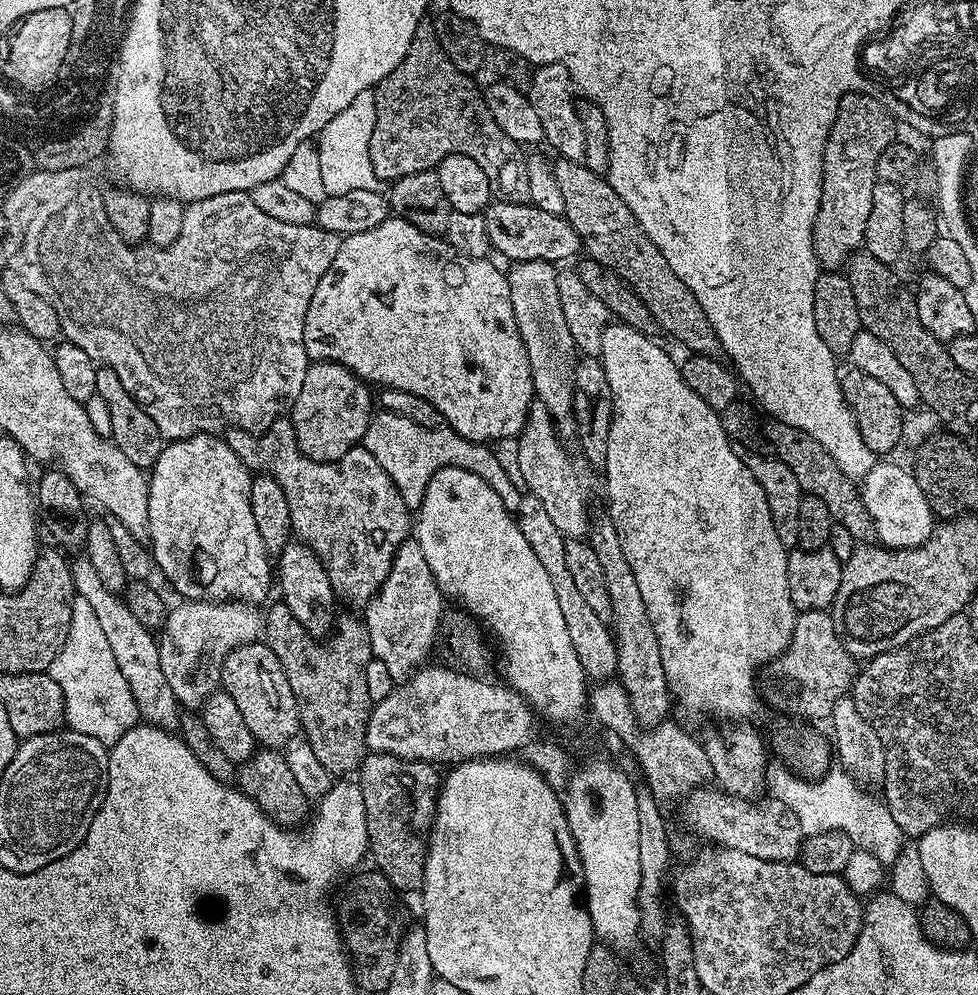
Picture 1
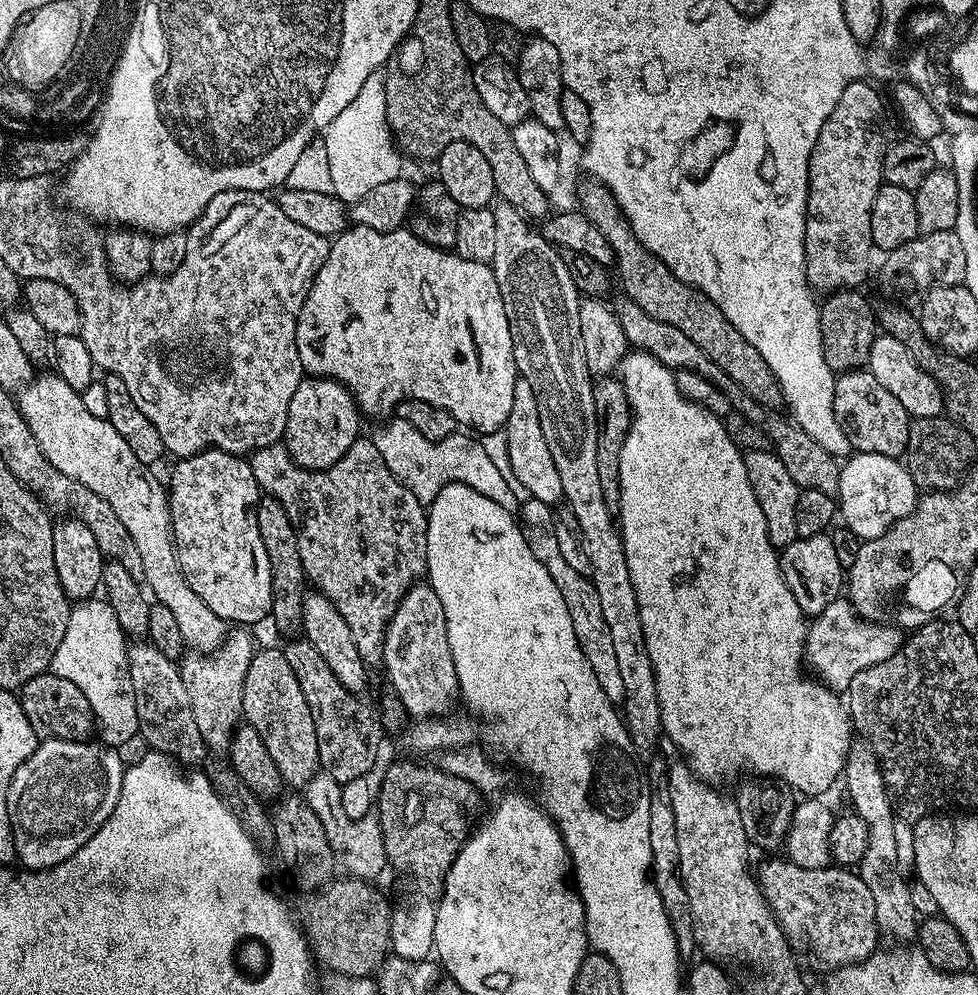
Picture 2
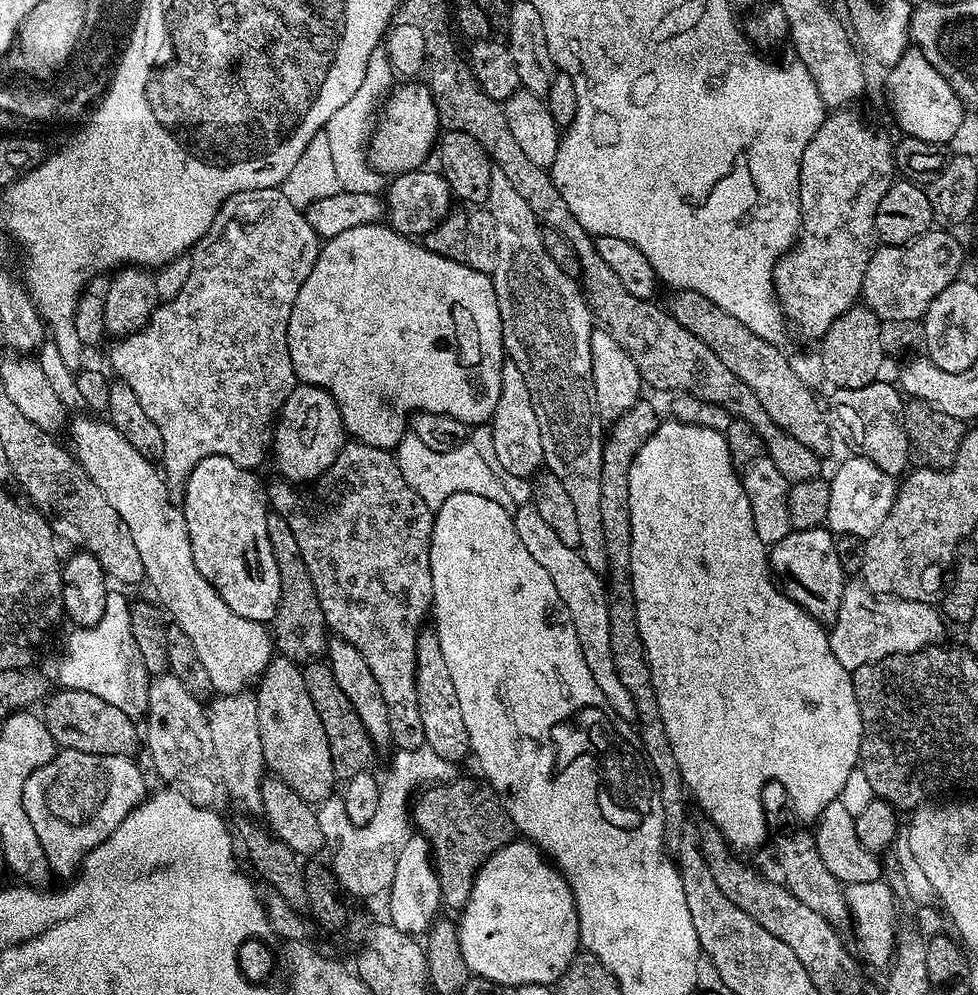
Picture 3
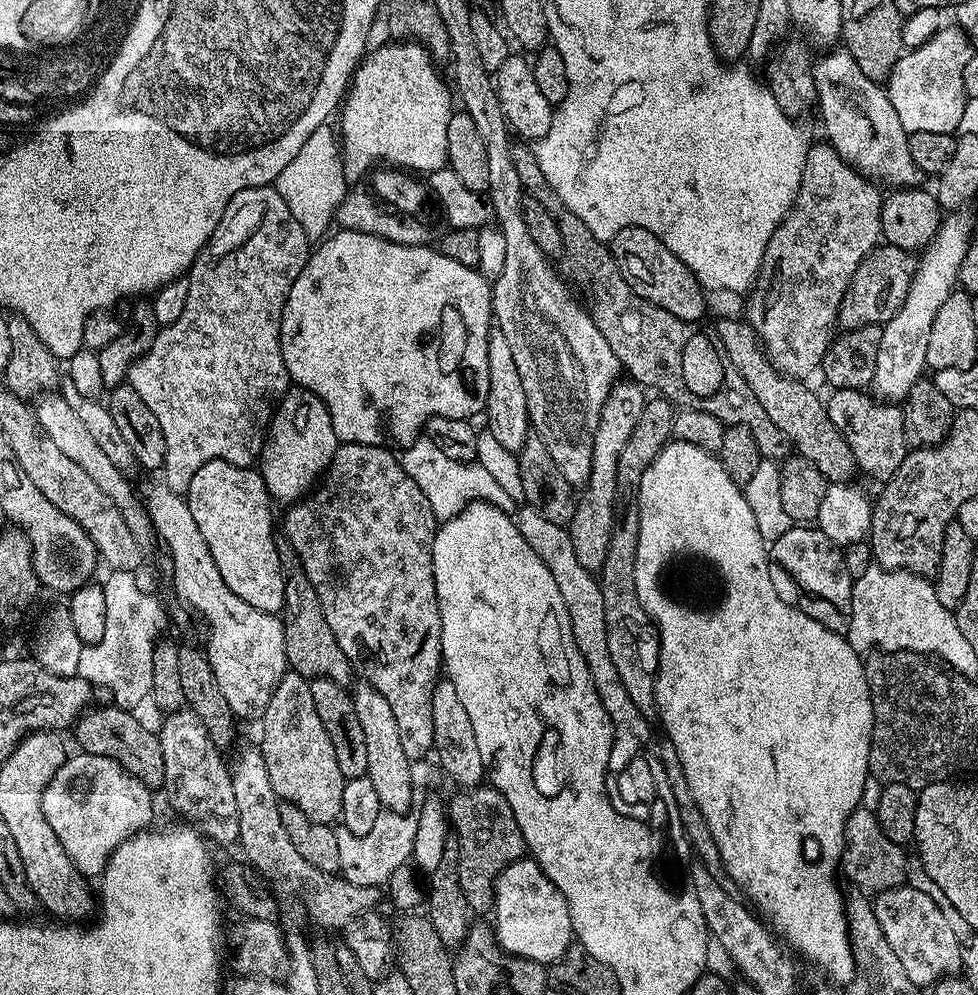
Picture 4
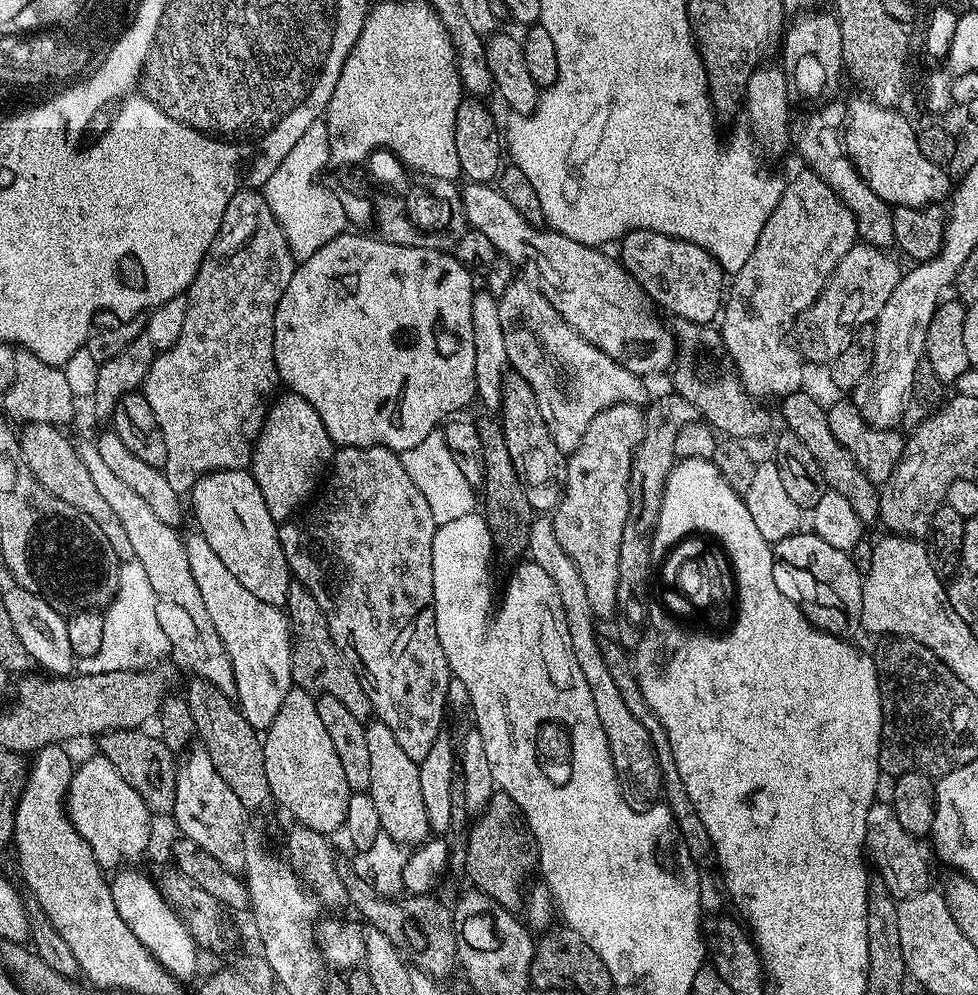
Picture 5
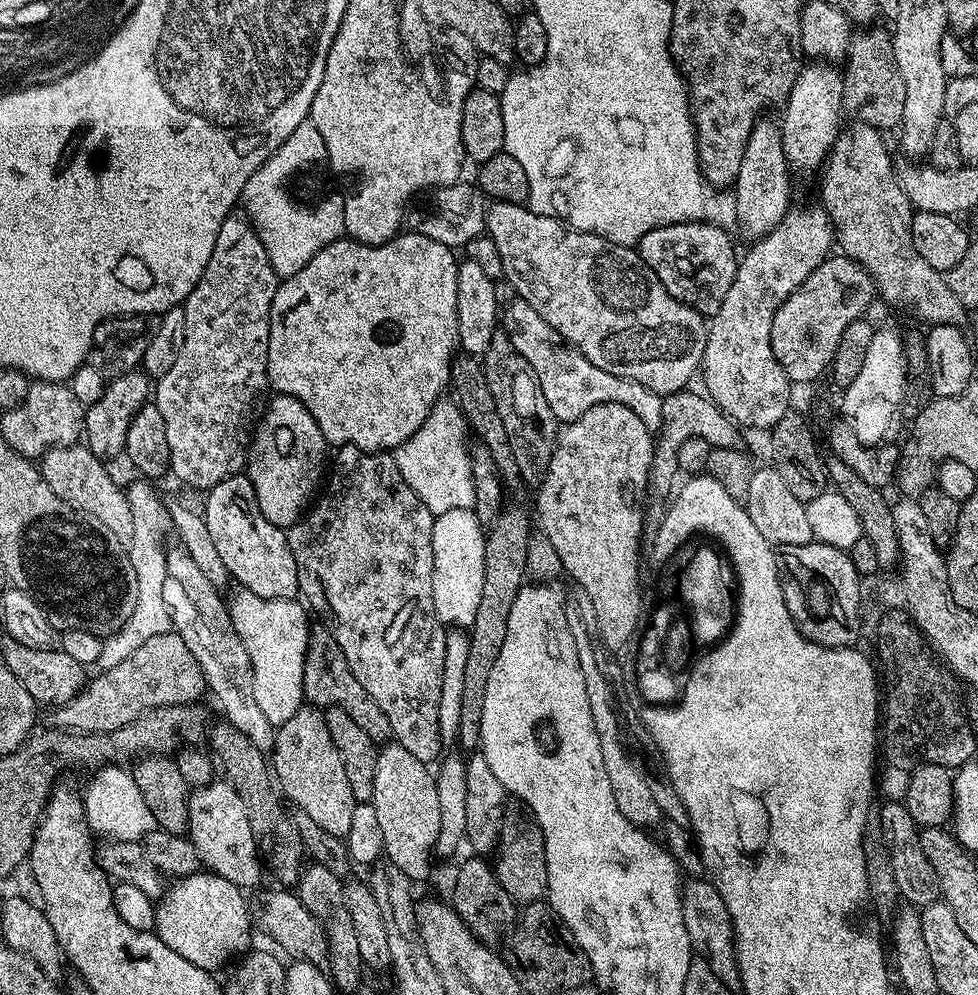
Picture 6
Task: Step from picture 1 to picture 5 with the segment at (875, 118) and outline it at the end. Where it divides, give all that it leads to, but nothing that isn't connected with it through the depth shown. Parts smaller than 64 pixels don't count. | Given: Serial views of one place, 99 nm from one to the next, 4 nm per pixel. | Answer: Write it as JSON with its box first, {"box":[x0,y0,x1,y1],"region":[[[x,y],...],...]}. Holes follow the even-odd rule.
{"box":[718,171,858,398],"region":[[[803,171],[796,180],[785,183],[778,206],[758,234],[754,254],[731,277],[718,320],[724,348],[736,367],[735,375],[753,398],[783,398],[805,387],[806,364],[790,343],[790,329],[796,317],[820,297],[838,262],[858,242],[856,219],[840,201],[840,195],[830,190],[816,172]]]}

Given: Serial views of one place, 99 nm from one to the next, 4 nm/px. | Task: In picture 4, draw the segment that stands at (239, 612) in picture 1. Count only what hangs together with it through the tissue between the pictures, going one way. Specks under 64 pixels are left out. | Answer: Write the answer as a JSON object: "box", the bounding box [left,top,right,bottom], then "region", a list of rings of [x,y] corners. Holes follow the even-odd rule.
{"box":[230,743,381,930],"region":[[[255,743],[235,749],[236,757],[230,760],[234,802],[238,805],[239,847],[244,847],[247,863],[269,884],[281,901],[293,900],[320,928],[343,930],[353,924],[359,915],[373,911],[380,900],[381,889],[374,884],[355,884],[339,874],[324,872],[318,866],[306,862],[302,854],[290,842],[286,826],[282,826],[282,803],[270,786],[270,774],[266,774],[266,762]]]}

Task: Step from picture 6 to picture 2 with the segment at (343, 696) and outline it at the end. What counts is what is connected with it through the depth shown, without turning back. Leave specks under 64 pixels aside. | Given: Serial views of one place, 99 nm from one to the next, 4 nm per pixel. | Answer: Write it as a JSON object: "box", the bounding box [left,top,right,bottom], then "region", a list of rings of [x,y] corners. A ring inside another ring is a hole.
{"box":[256,495,306,634],"region":[[[261,495],[259,502],[256,504],[256,517],[258,518],[258,534],[262,534],[262,546],[266,546],[266,558],[270,558],[270,582],[272,583],[271,623],[276,623],[276,628],[280,632],[292,632],[288,634],[299,633],[303,625],[302,602],[306,595],[306,577],[302,566],[302,558],[298,558],[296,531],[286,514],[286,510],[282,510],[282,502],[278,502],[278,498],[273,496]]]}

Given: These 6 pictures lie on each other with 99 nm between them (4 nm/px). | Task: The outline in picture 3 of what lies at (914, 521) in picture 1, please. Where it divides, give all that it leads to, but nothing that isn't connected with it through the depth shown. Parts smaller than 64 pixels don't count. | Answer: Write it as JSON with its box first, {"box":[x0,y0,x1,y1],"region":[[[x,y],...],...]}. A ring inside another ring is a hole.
{"box":[826,454,898,538],"region":[[[855,454],[849,455],[849,457],[849,460],[842,461],[837,466],[836,473],[830,476],[830,510],[826,527],[836,536],[854,534],[867,538],[874,534],[874,530],[878,530],[878,526],[882,526],[882,518],[886,518],[886,514],[890,514],[890,506],[894,506],[896,501],[898,480],[897,477],[878,470],[878,466],[874,466],[874,462],[870,462],[866,458]]]}

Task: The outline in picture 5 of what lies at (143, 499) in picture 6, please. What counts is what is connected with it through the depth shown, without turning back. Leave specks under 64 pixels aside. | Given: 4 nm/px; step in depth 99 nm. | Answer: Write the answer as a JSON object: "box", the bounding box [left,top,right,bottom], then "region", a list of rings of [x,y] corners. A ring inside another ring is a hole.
{"box":[79,559,170,675],"region":[[[135,559],[121,563],[116,597],[107,605],[103,617],[102,646],[98,649],[98,654],[90,654],[90,658],[79,658],[79,675],[142,672],[156,666],[170,652],[166,633],[158,623],[158,610],[150,578],[146,578],[146,570],[142,570],[142,566]]]}

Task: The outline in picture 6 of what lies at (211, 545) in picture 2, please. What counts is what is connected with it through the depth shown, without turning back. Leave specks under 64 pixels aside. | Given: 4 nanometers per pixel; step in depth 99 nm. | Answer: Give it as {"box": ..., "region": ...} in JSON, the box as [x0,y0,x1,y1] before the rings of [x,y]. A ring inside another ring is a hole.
{"box":[202,475,300,599],"region":[[[248,475],[226,478],[207,489],[205,496],[208,497],[204,500],[202,515],[229,577],[237,580],[240,588],[258,594],[258,598],[293,599],[300,587],[298,566],[294,566],[294,554],[290,554],[287,531],[274,526],[262,514]]]}

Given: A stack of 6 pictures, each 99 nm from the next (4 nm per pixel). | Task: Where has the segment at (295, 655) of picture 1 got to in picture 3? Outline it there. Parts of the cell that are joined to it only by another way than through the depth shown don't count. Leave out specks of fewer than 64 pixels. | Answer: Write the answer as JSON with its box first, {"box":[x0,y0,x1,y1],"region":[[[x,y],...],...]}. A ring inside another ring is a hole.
{"box":[303,662,373,782],"region":[[[309,662],[303,665],[303,670],[306,694],[310,694],[310,702],[314,702],[314,710],[318,710],[318,718],[322,721],[322,730],[326,730],[326,742],[330,742],[330,762],[337,781],[347,782],[354,778],[354,774],[369,771],[373,767],[372,739],[366,734],[366,726],[362,726],[354,706],[350,706],[350,698],[342,694],[331,666],[327,662]]]}

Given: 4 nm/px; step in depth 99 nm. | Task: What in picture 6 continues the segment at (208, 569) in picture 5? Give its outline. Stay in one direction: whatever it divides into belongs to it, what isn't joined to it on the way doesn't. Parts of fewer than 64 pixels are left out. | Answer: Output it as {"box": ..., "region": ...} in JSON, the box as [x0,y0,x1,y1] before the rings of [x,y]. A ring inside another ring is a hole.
{"box":[227,588,310,725],"region":[[[245,588],[236,590],[227,605],[234,630],[238,638],[242,638],[242,646],[246,646],[254,702],[258,702],[258,710],[266,714],[271,724],[282,725],[305,703],[304,663],[310,635],[309,609],[296,598],[258,598],[258,594]]]}

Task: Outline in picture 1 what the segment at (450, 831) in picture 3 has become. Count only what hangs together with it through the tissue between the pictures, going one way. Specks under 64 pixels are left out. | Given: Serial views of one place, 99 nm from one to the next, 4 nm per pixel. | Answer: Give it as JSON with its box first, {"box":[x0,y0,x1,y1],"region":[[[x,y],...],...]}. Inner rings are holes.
{"box":[358,752,438,894],"region":[[[369,752],[358,769],[362,802],[366,806],[366,826],[371,859],[376,859],[375,867],[384,873],[384,877],[392,883],[392,887],[401,894],[412,892],[415,888],[417,891],[424,882],[424,853],[426,851],[424,835],[429,831],[438,795],[436,771],[438,771],[437,765],[427,760],[403,760],[385,752]]]}

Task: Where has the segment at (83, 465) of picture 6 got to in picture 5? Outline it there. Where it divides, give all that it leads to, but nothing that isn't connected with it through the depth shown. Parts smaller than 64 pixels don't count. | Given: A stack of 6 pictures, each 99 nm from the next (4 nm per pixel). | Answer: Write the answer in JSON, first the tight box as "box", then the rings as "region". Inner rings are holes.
{"box":[18,424,136,562],"region":[[[55,424],[23,425],[18,432],[21,461],[32,471],[34,478],[38,478],[38,482],[49,494],[62,498],[62,502],[70,502],[74,510],[82,510],[82,514],[98,522],[102,534],[106,534],[106,542],[114,546],[114,554],[118,554],[121,562],[134,560],[136,555],[122,522],[118,522],[114,510],[110,510],[110,502],[105,502],[102,493],[94,487],[94,481],[90,479],[86,466],[82,466],[82,458],[76,452],[73,441],[68,441],[60,432],[63,431]]]}

